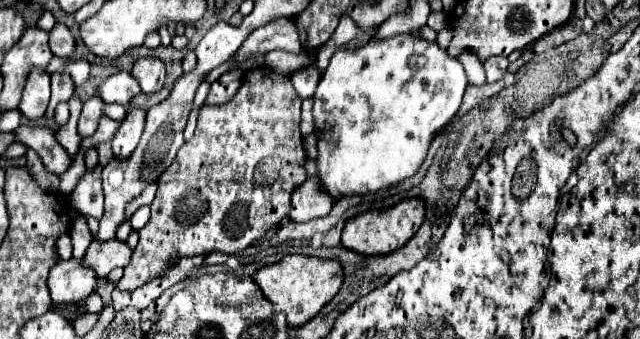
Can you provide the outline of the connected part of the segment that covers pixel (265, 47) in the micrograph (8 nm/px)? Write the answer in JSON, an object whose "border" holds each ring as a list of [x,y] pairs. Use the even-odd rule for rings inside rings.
{"border":[[[280,17],[264,27],[254,29],[242,47],[236,51],[236,65],[232,69],[244,71],[244,63],[256,53],[268,53],[274,49],[284,49],[288,53],[300,53],[302,45],[298,39],[298,31],[290,17]]]}

